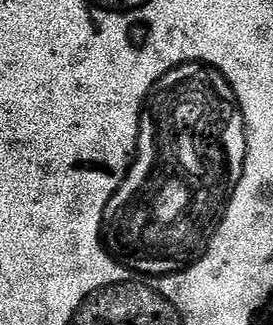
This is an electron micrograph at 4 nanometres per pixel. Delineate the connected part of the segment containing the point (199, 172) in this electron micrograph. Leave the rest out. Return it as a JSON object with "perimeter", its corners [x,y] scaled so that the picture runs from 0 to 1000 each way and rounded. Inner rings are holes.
{"perimeter":[[[681,191],[612,225],[612,252],[582,265],[582,277],[553,283],[553,302],[538,314],[538,363],[524,363],[524,474],[509,474],[509,511],[495,511],[495,535],[465,548],[465,572],[436,585],[436,609],[407,609],[377,655],[377,742],[388,766],[410,785],[440,794],[447,815],[473,831],[495,831],[505,843],[549,843],[593,849],[601,843],[648,843],[681,831],[703,806],[718,803],[755,769],[788,708],[817,680],[817,655],[832,646],[832,625],[846,618],[846,594],[883,554],[883,529],[897,505],[897,455],[905,452],[905,412],[890,403],[890,348],[875,342],[875,317],[861,311],[853,271],[824,246],[824,234],[802,215],[758,200],[755,191]]]}

